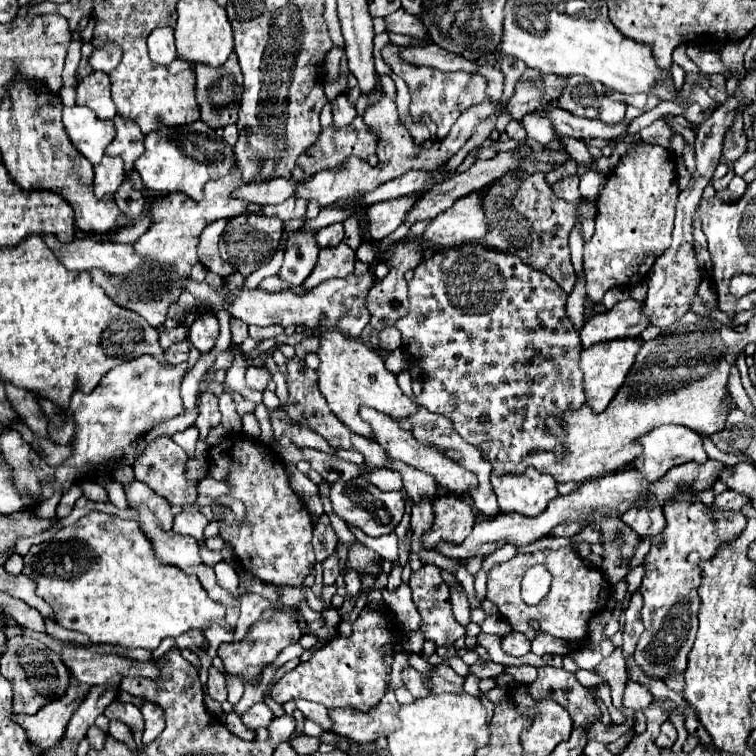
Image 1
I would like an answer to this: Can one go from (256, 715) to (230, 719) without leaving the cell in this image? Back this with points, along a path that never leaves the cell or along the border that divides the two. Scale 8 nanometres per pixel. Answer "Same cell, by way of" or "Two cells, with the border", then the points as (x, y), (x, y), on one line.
Two cells, with the border (240, 716), (241, 720), (243, 721), (243, 724), (245, 724), (245, 726), (249, 728), (249, 730), (255, 732)

